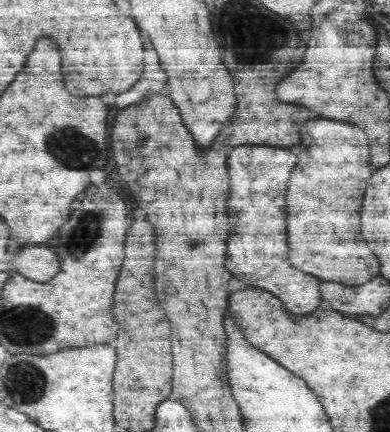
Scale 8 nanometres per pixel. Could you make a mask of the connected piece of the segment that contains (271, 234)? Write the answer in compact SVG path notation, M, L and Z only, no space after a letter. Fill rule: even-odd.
M243 144L235 146L229 154L229 174L231 174L231 198L229 198L229 210L231 210L231 234L227 240L227 256L225 266L227 270L241 282L241 284L253 284L263 286L271 290L275 296L282 300L285 308L295 316L304 315L319 306L319 284L321 280L313 274L305 274L301 270L291 268L287 262L287 244L285 244L285 210L281 210L285 202L285 190L287 180L297 162L297 156L280 146L257 146L257 144Z

